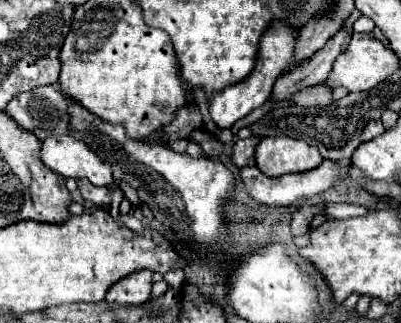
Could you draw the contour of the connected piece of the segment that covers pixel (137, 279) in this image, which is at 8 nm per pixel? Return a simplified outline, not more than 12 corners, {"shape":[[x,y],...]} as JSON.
{"shape":[[137,271],[107,291],[107,305],[139,305],[151,297],[151,271]]}

